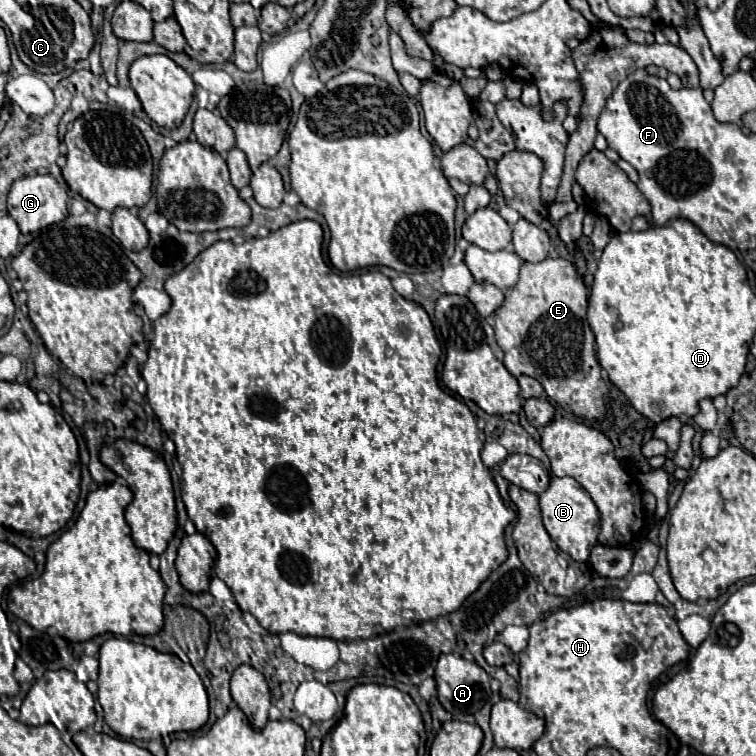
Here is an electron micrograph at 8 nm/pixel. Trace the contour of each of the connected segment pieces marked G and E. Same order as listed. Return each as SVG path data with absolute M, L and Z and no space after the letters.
M35 174L35 176L23 176L13 182L7 198L7 210L9 216L19 224L19 230L23 234L41 230L45 226L63 222L69 212L67 212L67 190L49 174Z
M545 258L539 264L525 262L521 266L521 276L517 286L505 298L505 302L495 310L495 340L505 352L503 364L513 376L533 376L537 378L549 400L563 406L567 412L581 416L585 420L603 420L609 414L609 390L601 376L601 366L595 356L595 336L587 324L587 286L573 262L565 258Z

